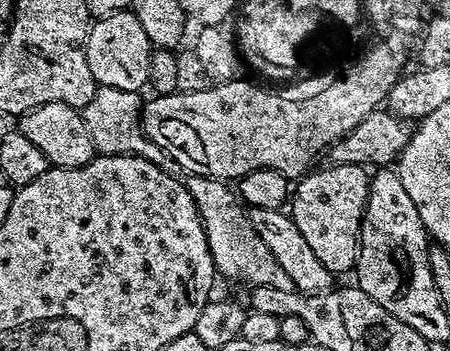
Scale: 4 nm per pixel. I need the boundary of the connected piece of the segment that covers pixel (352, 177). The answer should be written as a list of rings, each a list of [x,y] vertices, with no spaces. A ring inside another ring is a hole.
[[[330,163],[327,166],[327,169],[310,171],[315,173],[307,172],[297,182],[288,212],[296,227],[300,227],[300,235],[304,235],[308,247],[312,247],[316,259],[324,263],[327,271],[335,275],[349,274],[357,263],[361,221],[369,198],[371,174],[361,165]]]

